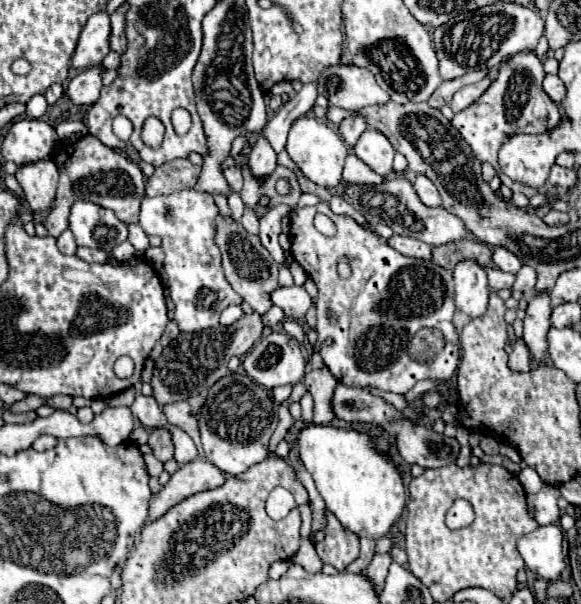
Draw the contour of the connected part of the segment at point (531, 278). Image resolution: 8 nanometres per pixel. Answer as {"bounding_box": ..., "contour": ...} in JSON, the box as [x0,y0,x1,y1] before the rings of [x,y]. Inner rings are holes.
{"bounding_box":[513,266,537,290],"contour":[[[523,266],[519,272],[517,272],[517,280],[513,284],[513,290],[533,290],[535,286],[535,280],[537,280],[537,274],[531,266]]]}

